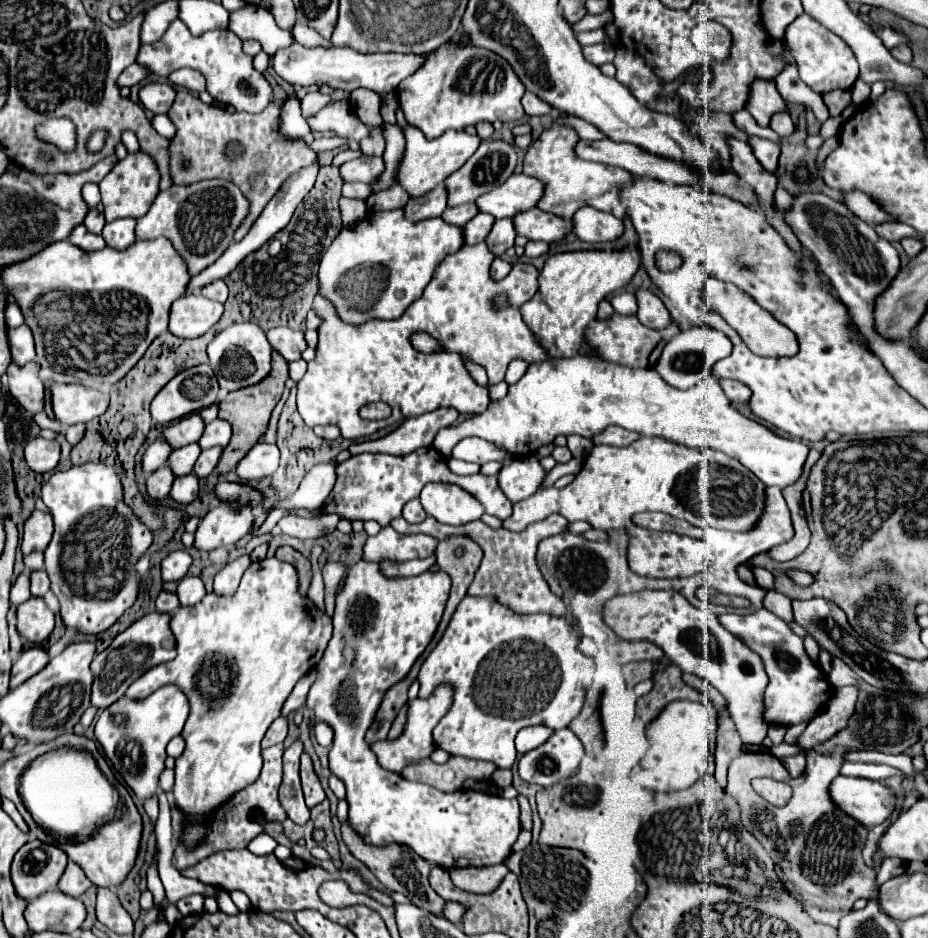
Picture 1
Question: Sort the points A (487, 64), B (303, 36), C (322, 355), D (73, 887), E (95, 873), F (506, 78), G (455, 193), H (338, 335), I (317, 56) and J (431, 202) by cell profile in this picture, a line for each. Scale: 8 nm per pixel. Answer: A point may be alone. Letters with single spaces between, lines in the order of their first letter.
A F
B
C H
D
E
G
I
J

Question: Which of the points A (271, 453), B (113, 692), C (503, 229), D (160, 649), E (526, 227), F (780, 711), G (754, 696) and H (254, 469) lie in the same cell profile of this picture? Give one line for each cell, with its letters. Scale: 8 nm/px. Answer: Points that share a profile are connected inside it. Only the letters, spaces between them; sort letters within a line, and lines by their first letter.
A H
B D
C
E
F
G

